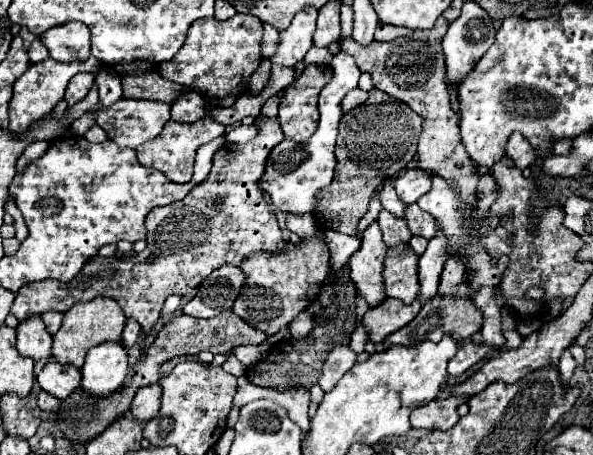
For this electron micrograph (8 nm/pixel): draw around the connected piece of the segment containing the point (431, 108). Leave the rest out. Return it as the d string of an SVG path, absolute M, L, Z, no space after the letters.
M445 17L437 19L437 25L429 31L413 31L411 37L401 37L399 41L379 43L373 41L367 47L355 45L355 41L345 39L343 51L349 53L357 67L365 73L371 73L373 83L383 93L407 103L419 117L423 117L423 131L419 135L419 149L417 149L417 167L425 171L435 171L453 189L463 197L463 201L475 199L475 187L479 177L475 175L475 167L467 149L463 147L461 133L457 129L457 113L451 109L449 89L445 85L445 57L441 49L441 41L447 33L449 21Z

